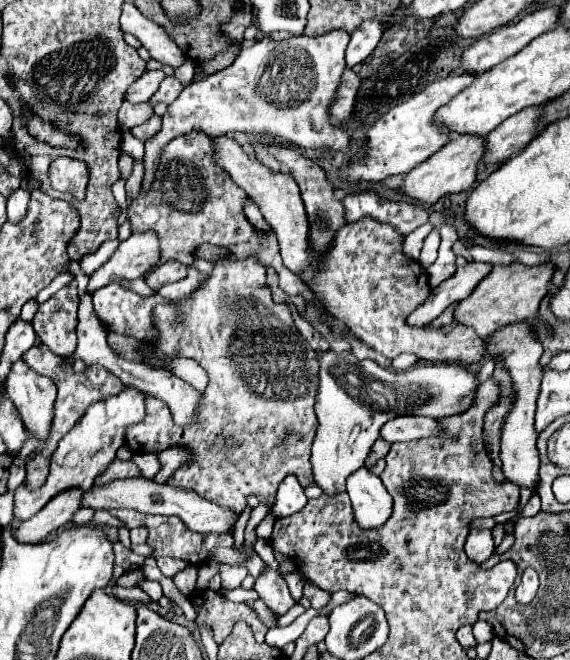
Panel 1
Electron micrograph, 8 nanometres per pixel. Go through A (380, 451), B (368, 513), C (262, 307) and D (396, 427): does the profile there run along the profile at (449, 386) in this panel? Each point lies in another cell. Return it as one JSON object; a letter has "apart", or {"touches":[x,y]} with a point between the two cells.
{"A":{"touches":[369,450]},"B":{"touches":[350,475]},"C":{"touches":[316,417]},"D":{"touches":[405,415]}}

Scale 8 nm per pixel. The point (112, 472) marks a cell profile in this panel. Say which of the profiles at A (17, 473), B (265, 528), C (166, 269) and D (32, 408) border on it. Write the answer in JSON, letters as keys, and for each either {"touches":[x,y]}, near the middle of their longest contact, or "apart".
{"A":"apart","B":"apart","C":"apart","D":"apart"}

